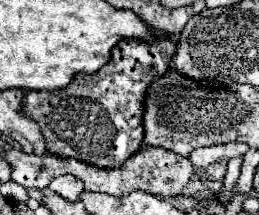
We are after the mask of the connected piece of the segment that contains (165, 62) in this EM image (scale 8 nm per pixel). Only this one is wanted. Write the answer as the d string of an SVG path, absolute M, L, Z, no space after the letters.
M159 34L159 42L155 44L147 44L141 40L121 40L115 46L109 64L105 64L101 72L95 72L95 76L79 74L75 76L75 80L71 80L67 88L55 92L27 92L23 100L23 114L39 122L49 152L61 158L77 158L99 168L119 166L141 148L143 142L141 116L143 116L145 90L155 76L167 72L173 54L175 54L175 44L161 34Z

